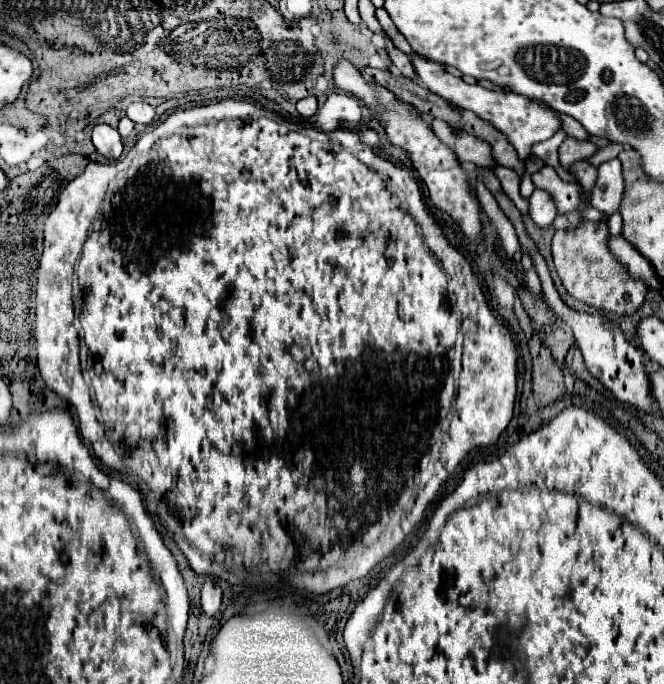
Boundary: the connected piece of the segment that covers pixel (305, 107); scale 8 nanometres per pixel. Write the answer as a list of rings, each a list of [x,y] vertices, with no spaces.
[[[307,96],[303,100],[297,102],[297,112],[305,118],[311,118],[315,112],[317,112],[317,100],[313,96]]]

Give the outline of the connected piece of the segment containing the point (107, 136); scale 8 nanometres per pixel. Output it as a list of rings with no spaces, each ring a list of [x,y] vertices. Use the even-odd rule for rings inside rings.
[[[97,124],[93,128],[93,144],[97,152],[109,160],[119,160],[123,152],[123,140],[115,128],[109,124]]]

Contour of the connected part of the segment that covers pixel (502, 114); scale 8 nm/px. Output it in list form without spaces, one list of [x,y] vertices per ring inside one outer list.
[[[411,54],[411,62],[413,62],[413,68],[415,68],[415,74],[417,78],[421,80],[421,84],[425,88],[429,88],[433,94],[439,94],[441,98],[453,102],[453,104],[459,104],[461,108],[467,108],[467,110],[473,110],[475,114],[479,114],[481,118],[489,120],[497,130],[501,130],[509,142],[515,146],[517,154],[519,154],[519,160],[527,160],[529,158],[529,148],[535,144],[535,142],[541,142],[541,140],[547,140],[551,138],[559,128],[559,118],[553,110],[547,110],[539,104],[533,104],[531,100],[527,100],[525,96],[521,94],[503,94],[503,92],[495,92],[495,90],[487,90],[483,86],[471,86],[467,82],[463,82],[461,78],[455,78],[451,76],[443,64],[439,62],[431,62],[427,58],[423,58],[421,54]]]

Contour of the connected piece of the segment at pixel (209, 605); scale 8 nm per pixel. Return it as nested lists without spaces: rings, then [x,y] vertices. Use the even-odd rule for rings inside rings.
[[[207,578],[207,582],[203,584],[201,606],[203,606],[207,616],[215,616],[219,612],[219,606],[221,606],[221,588],[211,578]]]

